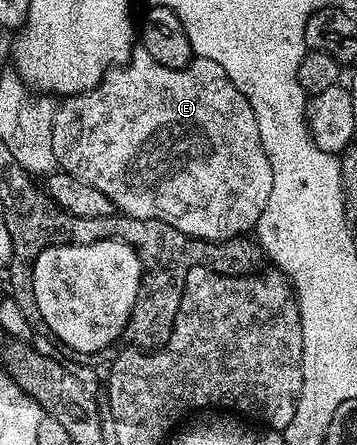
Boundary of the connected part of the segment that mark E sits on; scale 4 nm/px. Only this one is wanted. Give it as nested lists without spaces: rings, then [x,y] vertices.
[[[140,47],[134,48],[129,61],[121,67],[111,69],[104,80],[89,93],[72,93],[57,102],[52,119],[52,151],[61,172],[76,175],[76,179],[92,183],[96,191],[104,191],[119,214],[136,219],[160,219],[160,223],[168,223],[176,227],[176,231],[184,231],[184,235],[205,241],[227,241],[249,234],[257,226],[264,207],[268,207],[268,195],[272,195],[272,163],[268,163],[268,155],[264,155],[264,143],[260,143],[260,127],[256,123],[256,115],[236,83],[224,75],[224,67],[203,57],[195,57],[184,69],[169,69],[156,63],[148,51]]]

